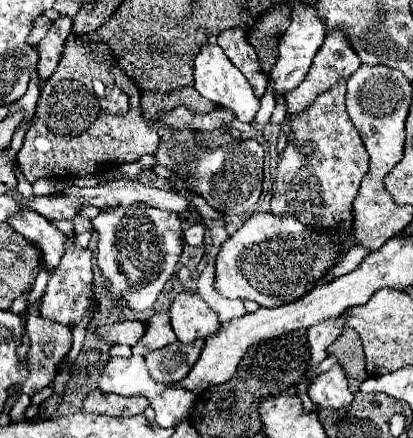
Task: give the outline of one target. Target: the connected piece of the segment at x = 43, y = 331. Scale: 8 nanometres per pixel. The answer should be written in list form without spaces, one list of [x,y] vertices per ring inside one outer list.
[[[41,301],[29,305],[29,309],[27,309],[27,333],[31,339],[31,349],[29,349],[29,377],[21,385],[21,391],[25,395],[37,395],[37,391],[41,391],[43,387],[47,387],[53,381],[61,359],[69,353],[69,349],[73,345],[71,329],[67,325],[53,321],[53,319],[41,317],[39,307],[41,307]]]

